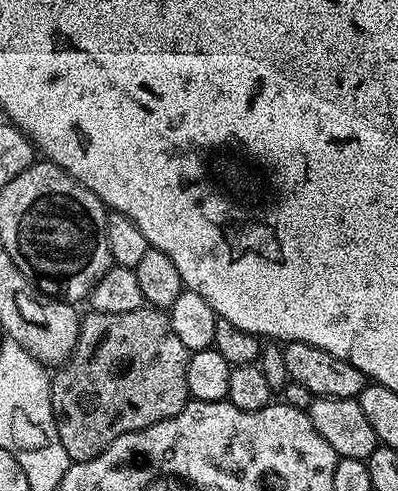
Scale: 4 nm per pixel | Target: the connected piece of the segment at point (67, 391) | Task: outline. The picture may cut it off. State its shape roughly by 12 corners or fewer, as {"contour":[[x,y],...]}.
{"contour":[[165,310],[85,312],[50,377],[69,462],[187,407]]}

